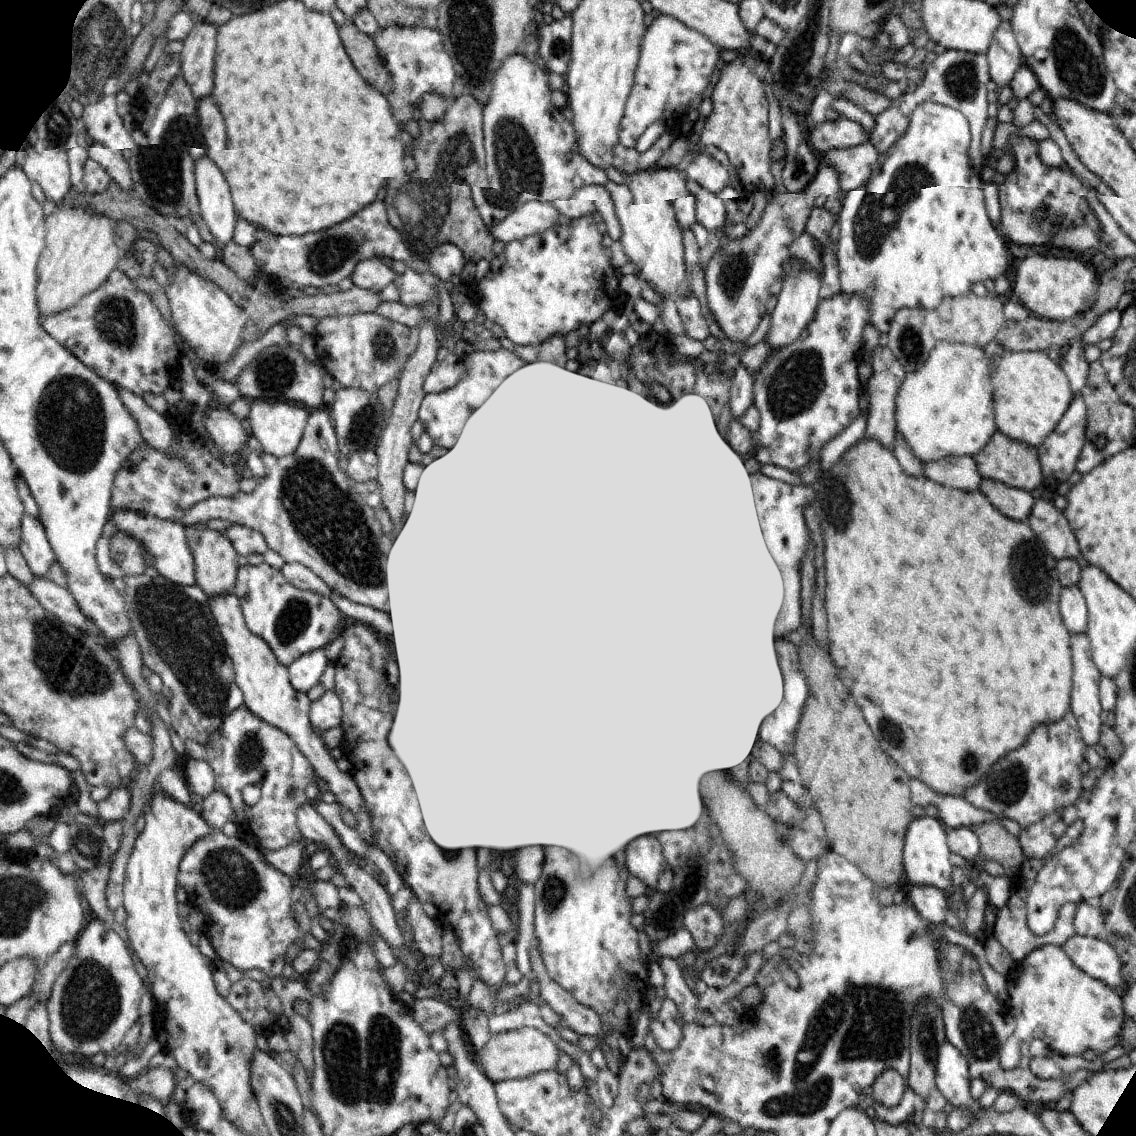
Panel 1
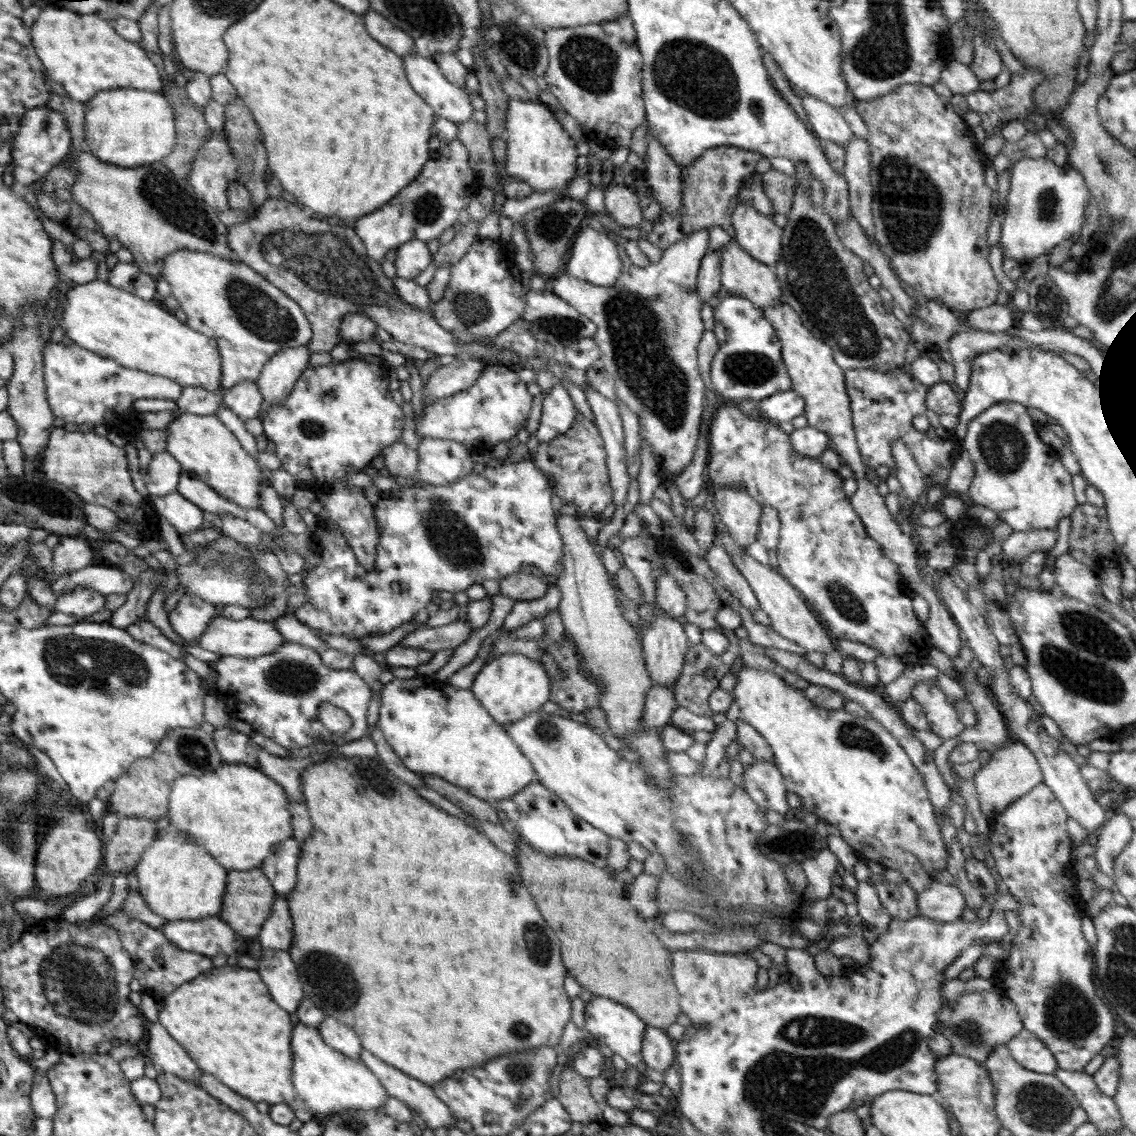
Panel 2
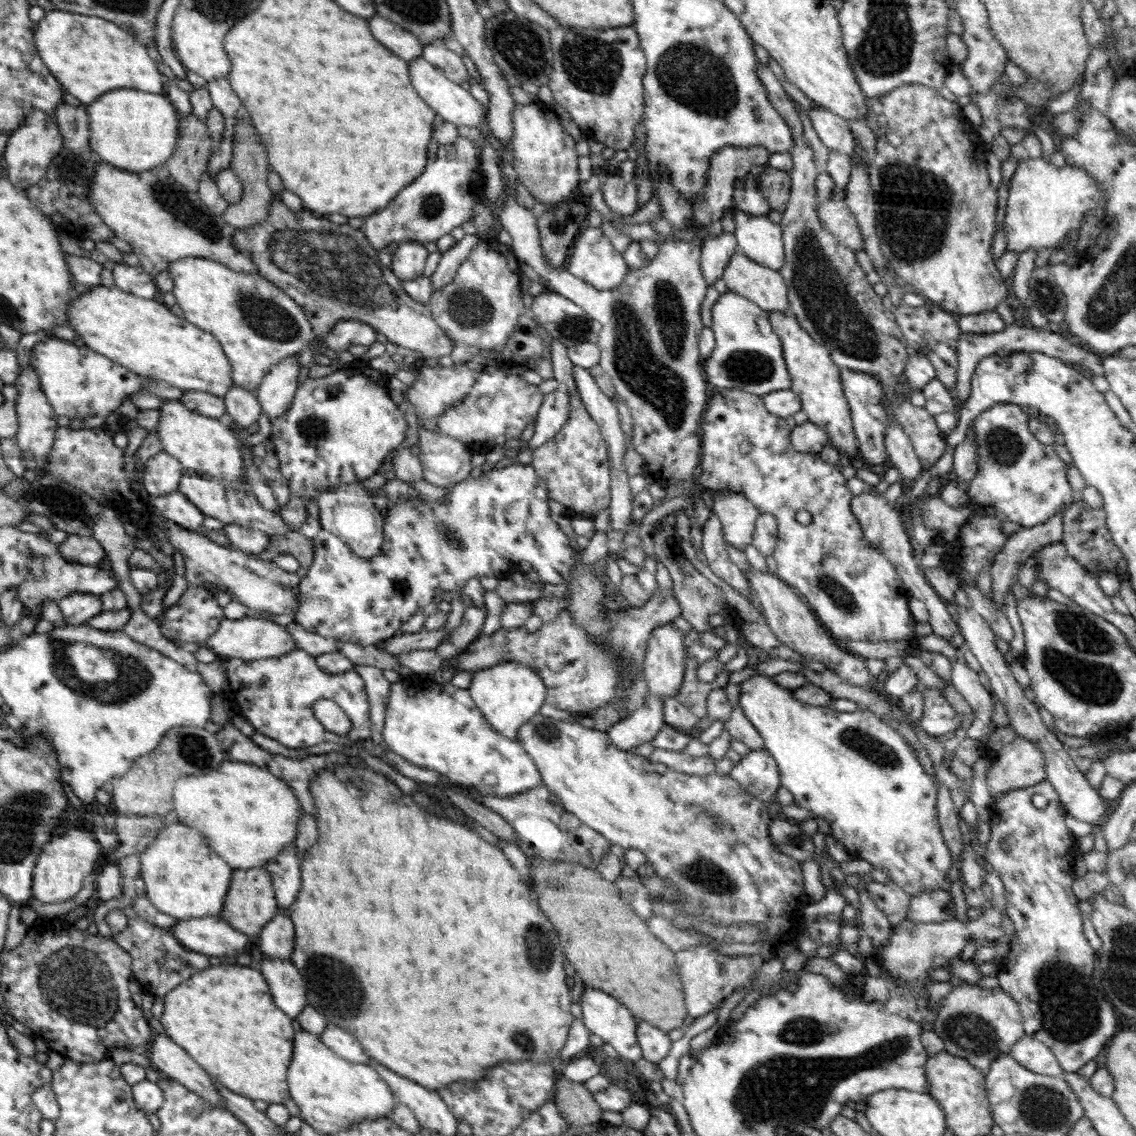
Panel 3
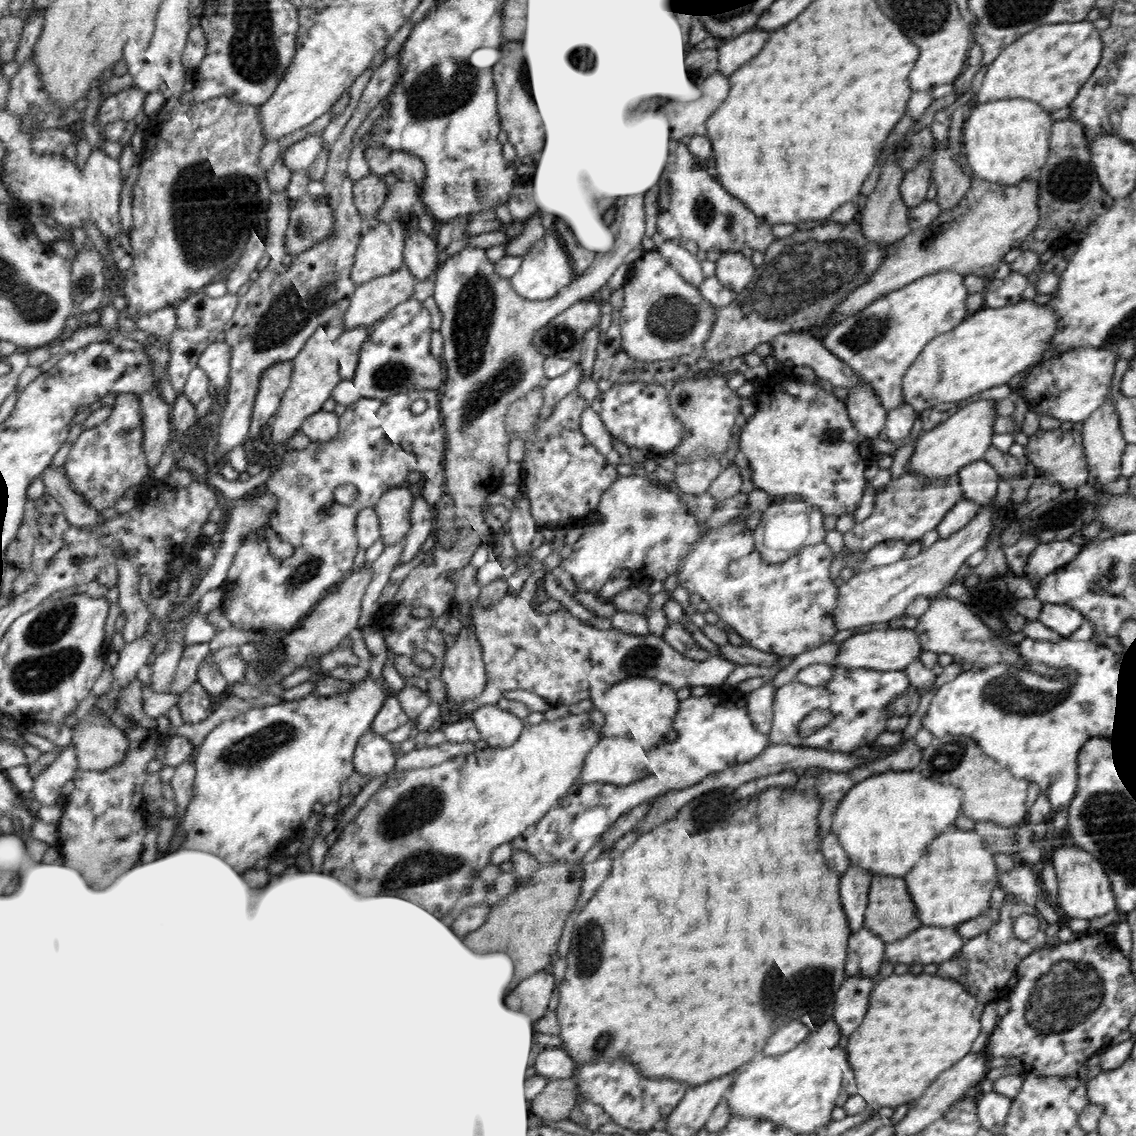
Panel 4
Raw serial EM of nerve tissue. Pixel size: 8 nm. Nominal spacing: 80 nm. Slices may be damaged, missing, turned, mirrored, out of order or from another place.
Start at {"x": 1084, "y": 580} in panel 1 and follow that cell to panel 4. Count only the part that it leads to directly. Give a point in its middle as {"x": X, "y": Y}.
{"x": 798, "y": 1090}

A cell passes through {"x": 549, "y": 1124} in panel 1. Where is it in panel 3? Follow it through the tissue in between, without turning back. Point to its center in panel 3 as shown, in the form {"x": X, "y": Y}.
{"x": 1049, "y": 972}

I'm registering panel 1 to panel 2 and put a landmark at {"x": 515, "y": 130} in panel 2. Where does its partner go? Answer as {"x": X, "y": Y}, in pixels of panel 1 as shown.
{"x": 210, "y": 295}

